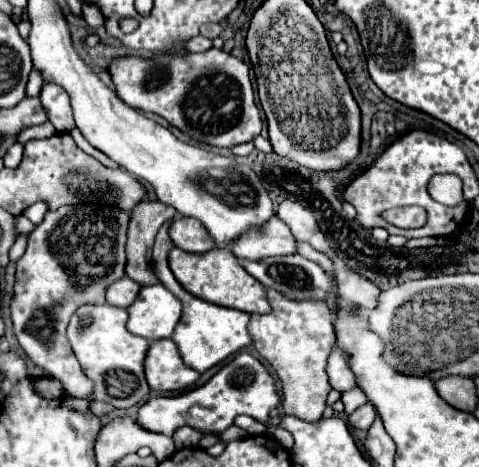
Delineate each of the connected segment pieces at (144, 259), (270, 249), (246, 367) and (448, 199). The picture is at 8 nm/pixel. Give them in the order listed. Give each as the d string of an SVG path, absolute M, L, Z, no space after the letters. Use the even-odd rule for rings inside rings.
M159 200L139 202L133 208L131 220L129 220L129 230L127 230L127 244L125 244L125 252L127 252L125 274L131 280L135 280L137 284L147 286L147 284L159 282L157 276L153 274L153 270L149 270L151 246L155 242L157 230L167 220L173 220L175 214L177 214L175 208L161 204Z
M271 216L263 226L249 228L243 232L229 250L239 260L261 260L279 254L293 254L295 252L295 238L287 224L279 220L279 216Z
M239 352L231 362L227 362L215 376L211 376L211 380L199 388L193 388L191 392L183 392L179 396L157 396L157 398L149 398L141 408L139 408L139 414L137 414L137 420L139 424L143 424L143 428L151 430L151 432L163 432L167 436L171 436L179 426L191 426L191 428L197 428L201 432L207 432L207 434L219 434L221 430L229 428L235 420L235 416L239 414L247 414L255 420L259 420L265 428L267 428L267 434L273 436L283 448L291 450L293 448L294 439L287 430L281 430L279 426L271 424L269 422L269 410L277 408L281 402L279 394L277 394L277 386L275 386L275 380L273 376L267 372L267 368L251 354L247 352Z
M438 174L428 184L428 192L435 201L449 206L457 206L463 202L462 181L454 174Z

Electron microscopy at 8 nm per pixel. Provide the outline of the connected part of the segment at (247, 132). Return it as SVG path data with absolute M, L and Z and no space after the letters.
M211 48L187 56L159 54L155 60L121 58L109 66L109 74L125 104L163 116L169 124L199 142L233 148L253 140L263 128L263 118L253 96L249 66L225 50Z

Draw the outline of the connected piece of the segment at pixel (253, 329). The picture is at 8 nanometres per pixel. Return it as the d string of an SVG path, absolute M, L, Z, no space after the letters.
M267 290L271 304L269 314L251 314L249 334L255 350L269 360L283 384L283 412L307 422L315 422L323 416L327 394L331 392L327 380L327 360L335 346L335 330L331 324L329 308L323 302L295 302L287 300L275 290Z

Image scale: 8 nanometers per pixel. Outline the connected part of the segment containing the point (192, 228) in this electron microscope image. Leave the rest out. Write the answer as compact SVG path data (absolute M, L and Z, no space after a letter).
M177 216L169 226L169 236L185 252L207 252L215 248L213 238L197 218Z

